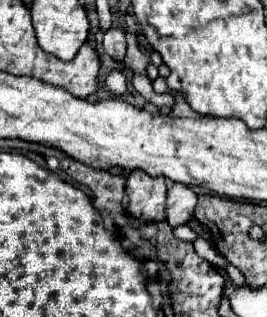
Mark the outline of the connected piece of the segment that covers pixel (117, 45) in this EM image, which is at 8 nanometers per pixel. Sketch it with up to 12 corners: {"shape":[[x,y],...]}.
{"shape":[[107,29],[103,49],[113,61],[127,51],[123,29]]}

